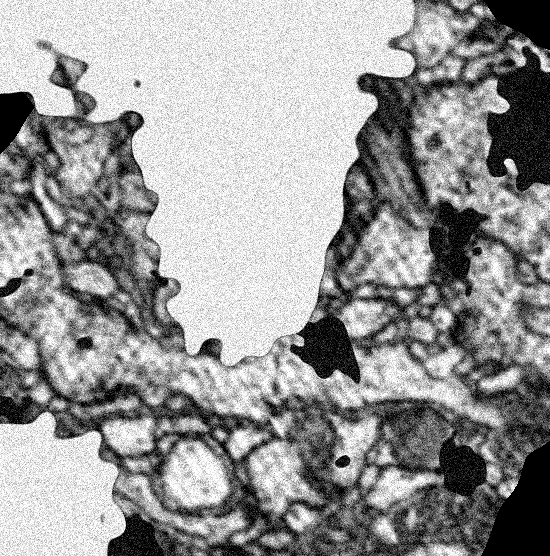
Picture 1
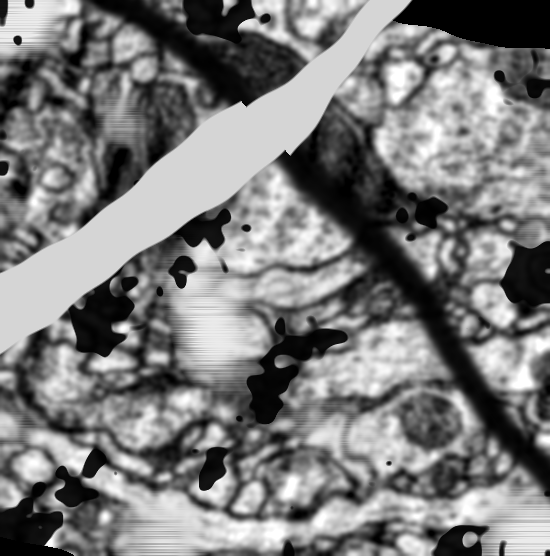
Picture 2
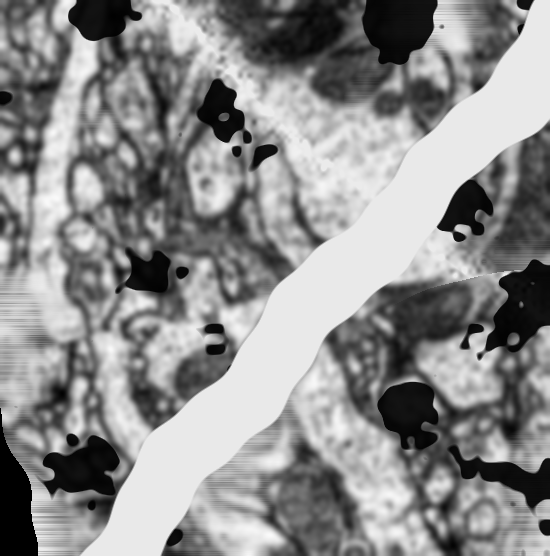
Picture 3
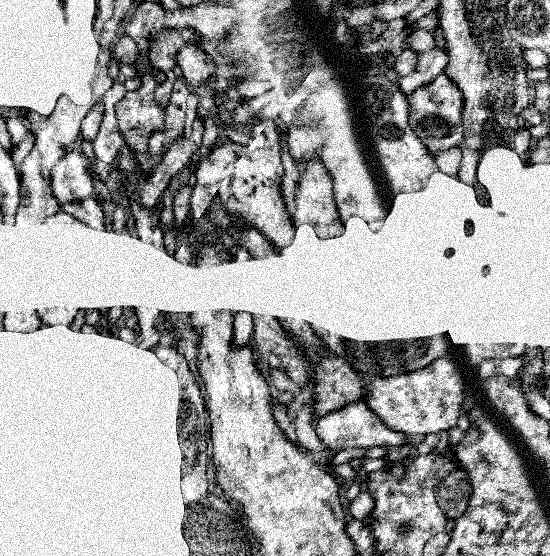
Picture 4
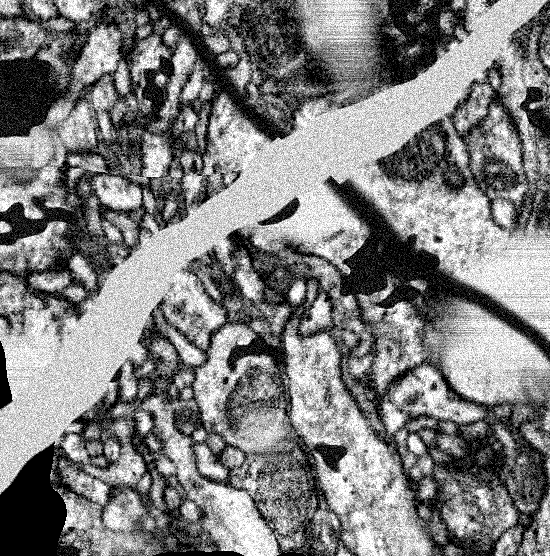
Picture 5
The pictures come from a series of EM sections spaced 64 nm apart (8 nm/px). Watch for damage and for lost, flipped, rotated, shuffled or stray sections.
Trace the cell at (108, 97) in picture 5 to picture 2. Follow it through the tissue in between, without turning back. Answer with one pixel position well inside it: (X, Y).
(135, 463)

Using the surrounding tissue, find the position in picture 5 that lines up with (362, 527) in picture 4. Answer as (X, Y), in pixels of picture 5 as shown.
(430, 509)

